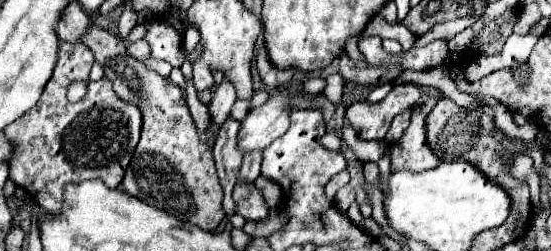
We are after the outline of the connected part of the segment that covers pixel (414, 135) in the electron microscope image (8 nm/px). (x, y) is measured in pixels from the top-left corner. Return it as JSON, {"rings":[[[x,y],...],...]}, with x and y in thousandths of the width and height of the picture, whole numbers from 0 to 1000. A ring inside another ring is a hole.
{"rings":[[[779,382],[771,406],[760,414],[760,438],[750,446],[742,510],[706,590],[710,685],[724,685],[724,677],[768,685],[793,669],[800,653],[800,629],[775,574],[775,462],[797,398],[800,382]]]}

